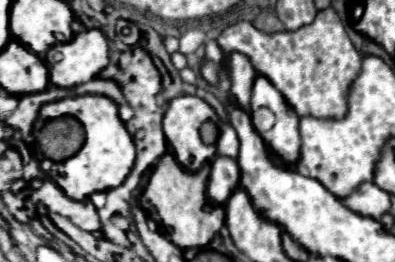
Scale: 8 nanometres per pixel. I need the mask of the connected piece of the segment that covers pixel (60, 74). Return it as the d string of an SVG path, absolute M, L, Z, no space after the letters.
M98 29L80 31L78 35L72 37L72 41L68 41L64 45L52 45L52 49L48 49L48 53L44 55L44 61L48 65L50 81L56 87L72 89L80 83L94 79L108 65L108 41Z

